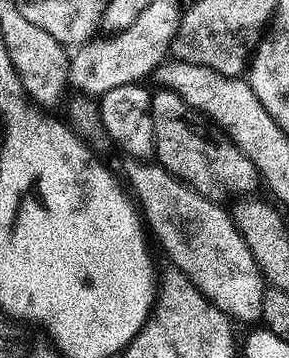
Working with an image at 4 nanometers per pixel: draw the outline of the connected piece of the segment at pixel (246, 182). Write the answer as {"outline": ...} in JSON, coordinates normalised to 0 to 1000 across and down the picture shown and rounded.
{"outline":[[[554,246],[522,260],[522,316],[536,369],[533,436],[547,458],[592,480],[595,494],[637,506],[696,547],[734,556],[772,556],[758,550],[779,547],[782,539],[806,550],[803,556],[841,556],[879,542],[869,536],[882,525],[900,525],[903,497],[882,458],[789,388],[782,372],[734,355],[699,316],[685,316],[675,304],[651,304],[647,291],[599,251]]]}

